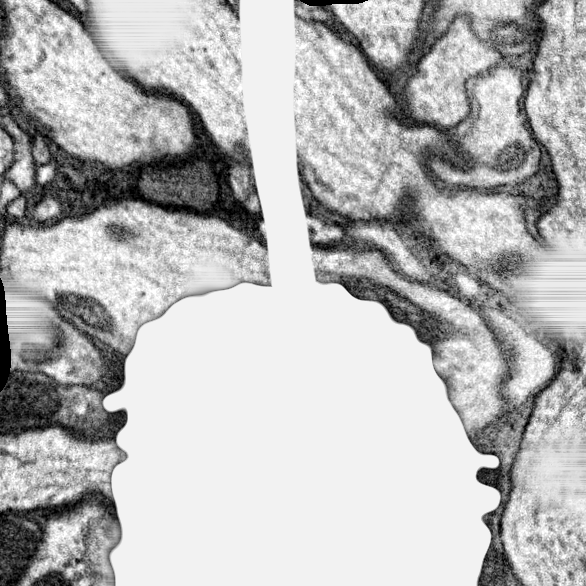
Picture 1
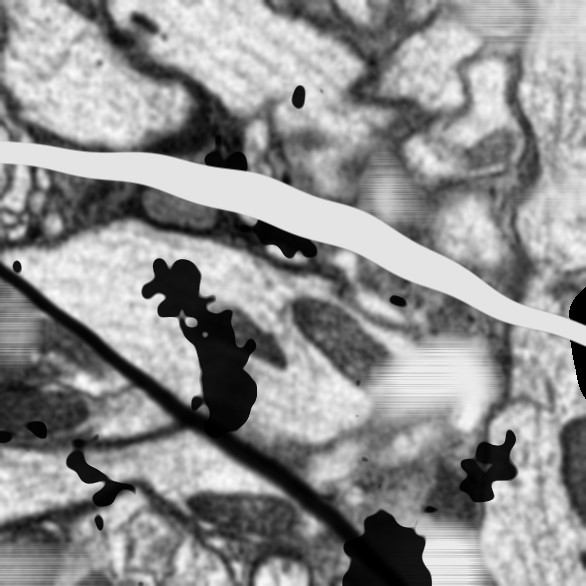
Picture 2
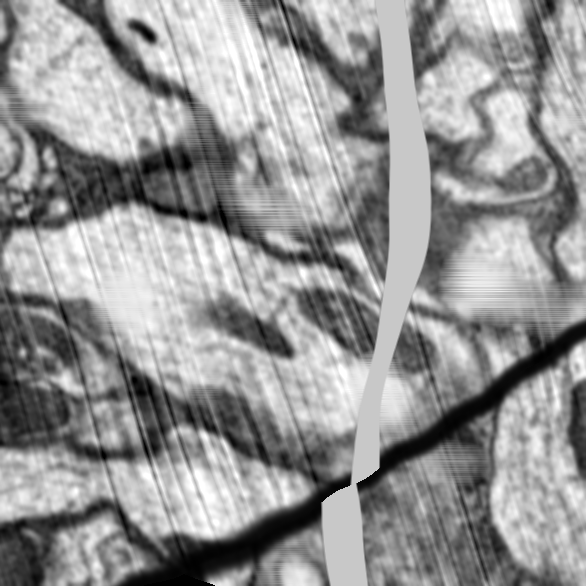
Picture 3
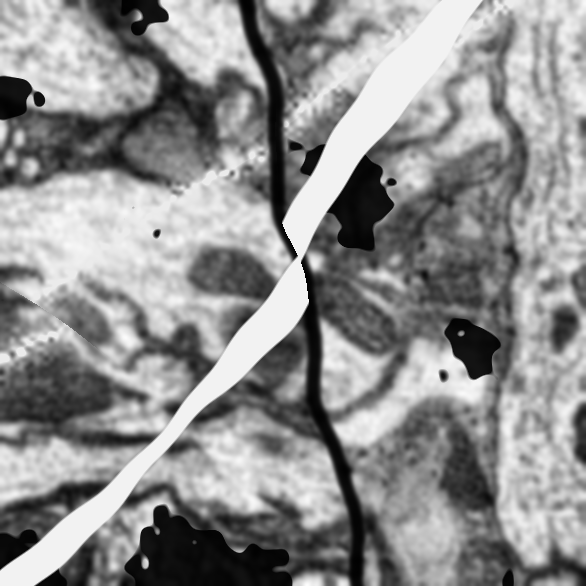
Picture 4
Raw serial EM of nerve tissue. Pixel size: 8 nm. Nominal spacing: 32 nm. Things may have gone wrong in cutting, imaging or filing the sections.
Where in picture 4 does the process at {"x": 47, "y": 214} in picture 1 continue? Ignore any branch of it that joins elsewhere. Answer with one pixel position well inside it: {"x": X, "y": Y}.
{"x": 30, "y": 167}

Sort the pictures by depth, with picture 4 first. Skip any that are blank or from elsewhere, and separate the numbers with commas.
4, 2, 3, 1

